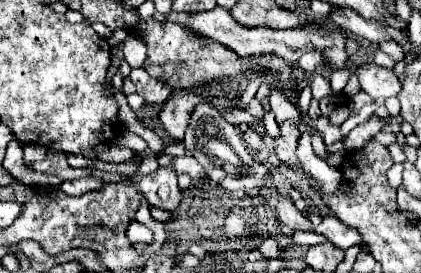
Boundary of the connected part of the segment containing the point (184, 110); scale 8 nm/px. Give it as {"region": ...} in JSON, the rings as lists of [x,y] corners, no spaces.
{"region":[[[196,94],[170,96],[164,102],[158,120],[162,122],[164,130],[170,134],[172,140],[184,138],[184,128],[188,126],[188,112],[192,112],[192,108],[200,102],[204,102],[204,96],[196,96]]]}

